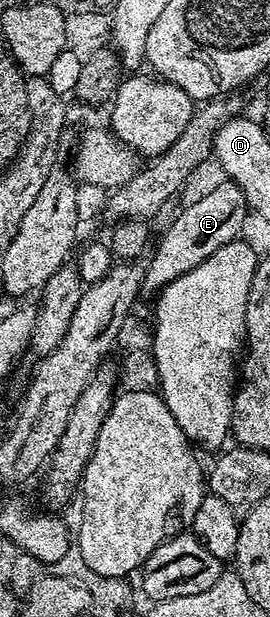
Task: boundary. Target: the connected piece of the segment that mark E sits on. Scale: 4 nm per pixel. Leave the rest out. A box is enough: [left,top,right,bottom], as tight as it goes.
[142,180,248,294]

